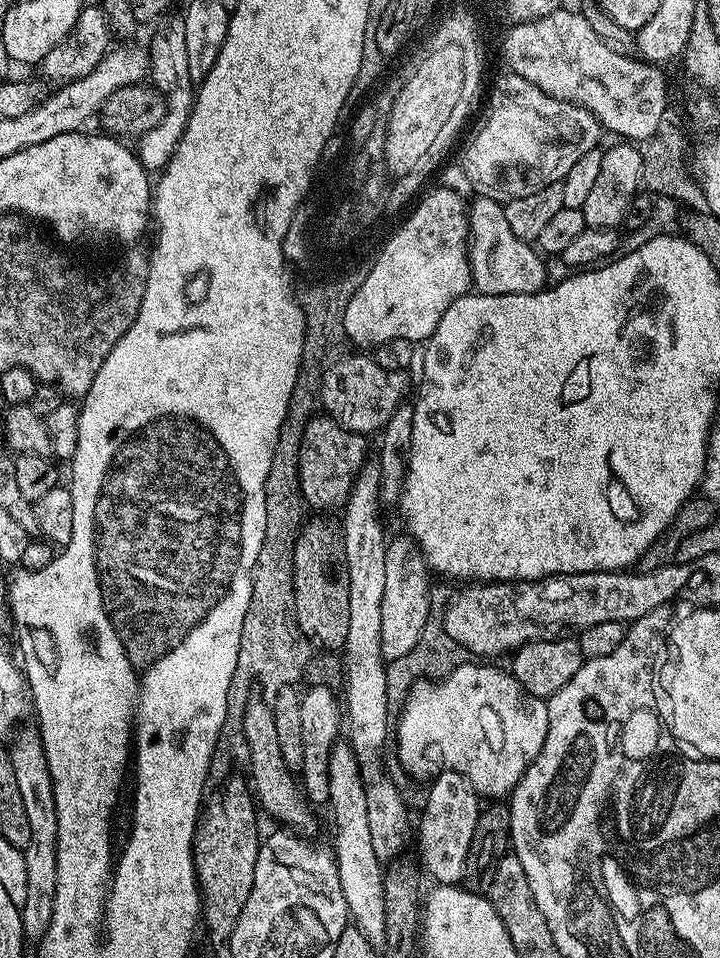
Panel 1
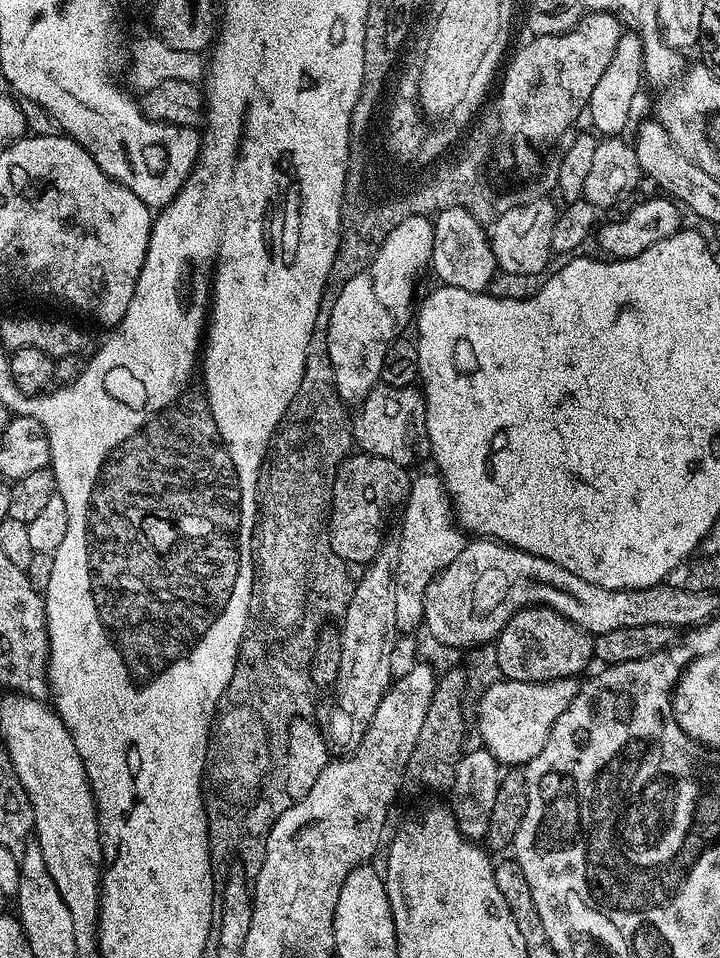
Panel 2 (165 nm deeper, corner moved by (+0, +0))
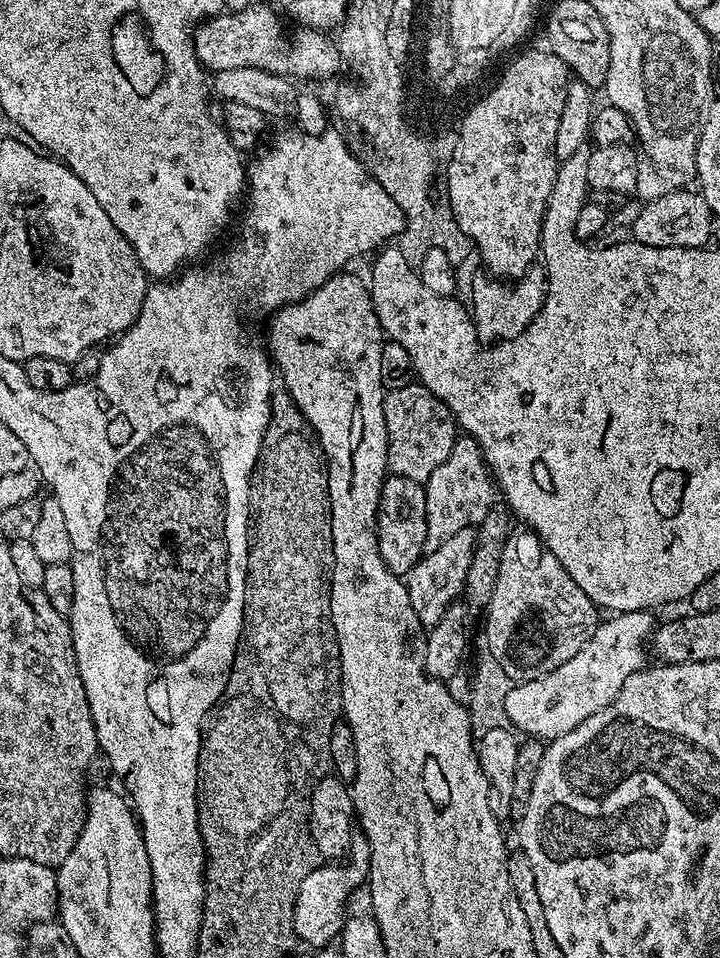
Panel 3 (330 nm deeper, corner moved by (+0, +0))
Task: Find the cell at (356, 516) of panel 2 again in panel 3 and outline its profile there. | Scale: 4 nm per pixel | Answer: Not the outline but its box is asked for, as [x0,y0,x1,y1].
[376,475,427,578]

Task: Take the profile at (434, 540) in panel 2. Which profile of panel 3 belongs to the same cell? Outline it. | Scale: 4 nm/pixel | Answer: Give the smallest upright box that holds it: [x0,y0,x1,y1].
[424,434,496,551]

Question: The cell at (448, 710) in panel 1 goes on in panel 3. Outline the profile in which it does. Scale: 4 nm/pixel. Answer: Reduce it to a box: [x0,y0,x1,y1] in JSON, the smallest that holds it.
[506,610,654,742]

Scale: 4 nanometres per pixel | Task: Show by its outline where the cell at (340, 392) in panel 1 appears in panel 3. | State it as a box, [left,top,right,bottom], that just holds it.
[384,382,458,482]

